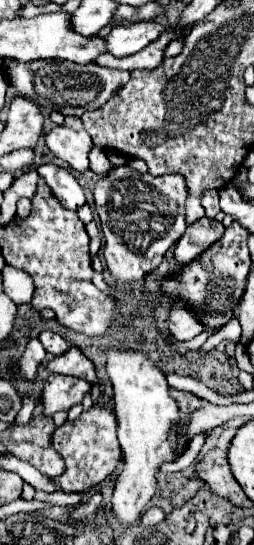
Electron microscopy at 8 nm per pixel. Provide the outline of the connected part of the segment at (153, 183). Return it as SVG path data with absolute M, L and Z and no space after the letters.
M116 166L110 170L108 176L100 178L94 188L94 202L102 222L102 234L106 238L104 244L104 258L108 270L114 274L118 286L132 286L140 282L150 270L154 270L170 246L186 230L186 200L188 200L188 184L182 174L166 174L166 176L152 176L142 174L130 166Z

